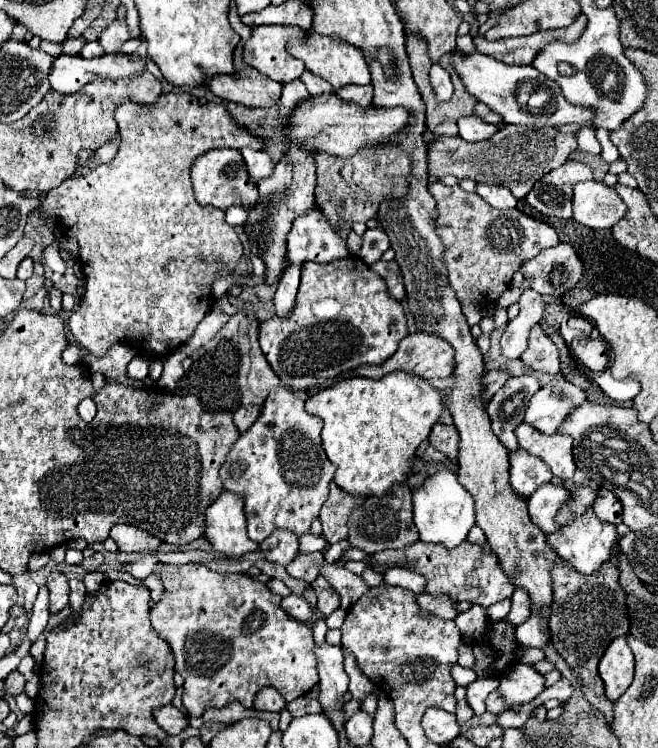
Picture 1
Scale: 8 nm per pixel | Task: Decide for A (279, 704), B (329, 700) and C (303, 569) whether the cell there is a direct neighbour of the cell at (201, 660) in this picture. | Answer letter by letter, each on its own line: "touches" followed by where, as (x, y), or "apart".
A: touches (274, 688)
B: touches (316, 663)
C: apart

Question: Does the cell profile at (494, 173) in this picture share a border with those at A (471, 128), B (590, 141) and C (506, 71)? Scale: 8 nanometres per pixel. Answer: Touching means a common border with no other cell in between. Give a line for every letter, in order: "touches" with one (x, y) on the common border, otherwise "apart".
A: touches (479, 140)
B: touches (576, 140)
C: touches (530, 128)

